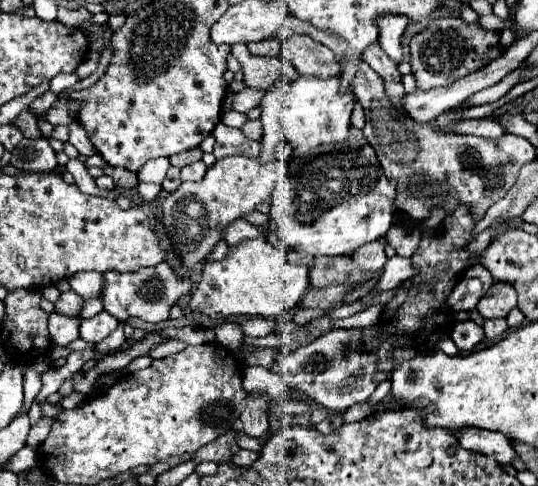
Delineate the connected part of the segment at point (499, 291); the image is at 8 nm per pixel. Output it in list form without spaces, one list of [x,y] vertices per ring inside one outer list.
[[[496,280],[488,292],[478,302],[478,312],[488,318],[506,318],[512,308],[516,308],[516,290],[508,282]]]

